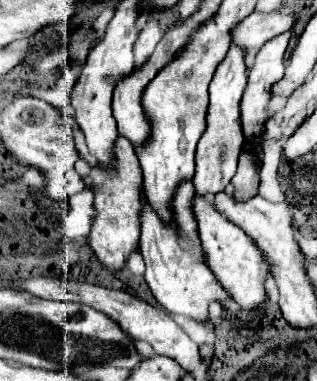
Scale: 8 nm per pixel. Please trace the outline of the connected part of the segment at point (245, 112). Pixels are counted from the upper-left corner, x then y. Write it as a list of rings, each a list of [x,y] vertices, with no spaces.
[[[284,32],[282,36],[276,36],[274,40],[270,40],[270,44],[262,46],[262,52],[258,52],[258,56],[254,58],[254,64],[250,68],[250,76],[248,76],[248,86],[244,90],[242,102],[240,102],[240,112],[242,112],[242,132],[244,132],[244,146],[258,146],[260,136],[264,132],[264,124],[268,122],[270,114],[268,114],[268,102],[272,98],[272,86],[282,80],[284,76],[284,52],[290,40],[290,32]]]

